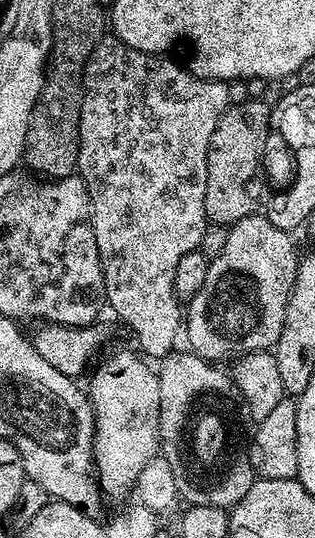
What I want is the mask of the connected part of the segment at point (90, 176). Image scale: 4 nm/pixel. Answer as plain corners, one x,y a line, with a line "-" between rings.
106,36
99,40
99,44
91,52
85,65
83,84
83,100
81,101
81,115
79,116
79,156
77,157
76,173
85,181
89,193
89,207
91,208
91,224
95,232
95,244
99,248
99,260
103,268
105,281
104,301
107,306
117,313
117,318
137,337
136,345
142,355
153,360
160,360
170,354
178,345
177,334
183,330
183,306
175,292
175,268
179,260
187,252
198,249
203,240
203,232
207,225
205,216
205,193
207,192
207,148
211,144
211,132
215,132
215,124
223,116
223,112
230,106
230,87
220,80
199,78
184,65
172,62
172,57
159,54
139,52
118,38

